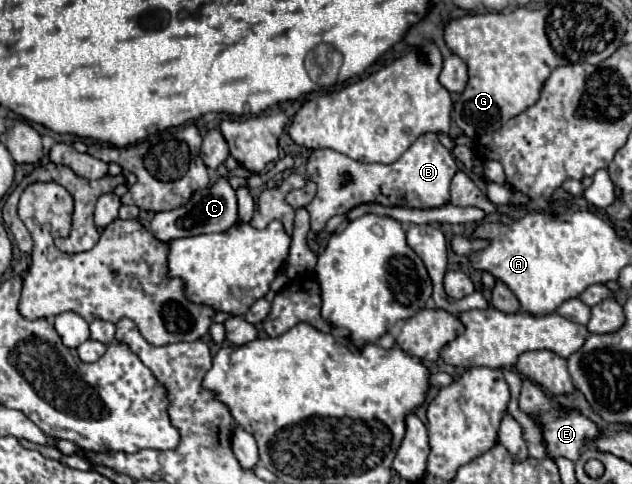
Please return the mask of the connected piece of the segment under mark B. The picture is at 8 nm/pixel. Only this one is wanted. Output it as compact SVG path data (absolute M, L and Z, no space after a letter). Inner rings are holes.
M436 133L420 135L408 151L394 163L360 163L332 149L318 149L308 155L306 177L318 185L318 193L306 207L312 217L312 231L322 231L330 217L346 213L362 203L380 203L384 207L442 207L450 201L450 181L458 171L452 153L438 141Z

